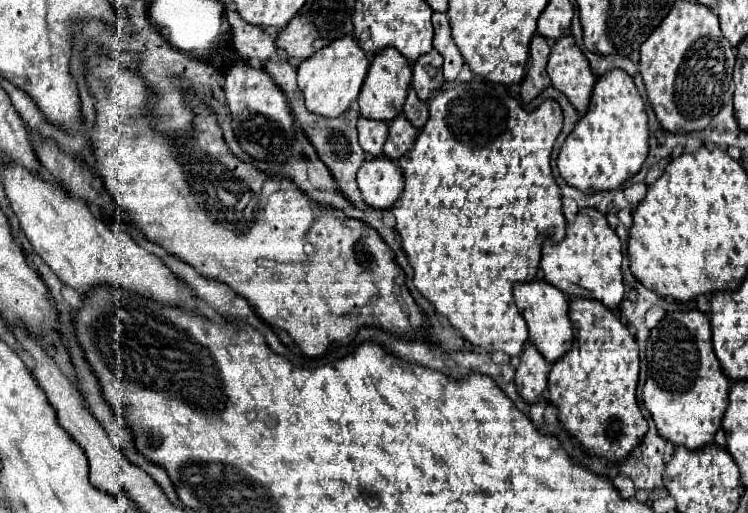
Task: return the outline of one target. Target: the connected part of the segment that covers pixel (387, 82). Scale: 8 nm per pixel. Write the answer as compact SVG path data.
M384 48L380 52L374 54L372 64L368 68L366 74L366 84L362 86L362 92L358 96L358 104L360 104L360 114L366 118L374 118L374 120L384 120L390 122L394 120L404 106L406 100L406 90L410 86L410 62L398 54L398 50L394 48Z

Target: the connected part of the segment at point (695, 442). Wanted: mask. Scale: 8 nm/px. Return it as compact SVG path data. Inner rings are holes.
M696 308L668 312L650 330L646 360L648 378L642 400L658 432L672 444L686 446L690 450L712 444L726 410L730 380L722 372L712 350L708 314Z

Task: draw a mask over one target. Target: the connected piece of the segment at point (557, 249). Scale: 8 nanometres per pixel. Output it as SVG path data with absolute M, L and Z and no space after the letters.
M596 208L580 210L576 214L576 220L566 226L564 240L552 242L550 238L546 238L542 244L540 268L544 272L546 282L560 288L568 296L596 298L610 310L616 310L624 298L620 264L622 264L620 238L610 228L606 216L602 216L602 212L598 212Z

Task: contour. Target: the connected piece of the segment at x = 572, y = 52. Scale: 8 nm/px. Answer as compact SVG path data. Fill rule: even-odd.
M570 34L552 44L552 52L548 58L548 76L552 80L552 86L564 92L572 106L580 114L584 114L592 96L596 76L594 72L590 72L586 56L574 44L574 38Z

